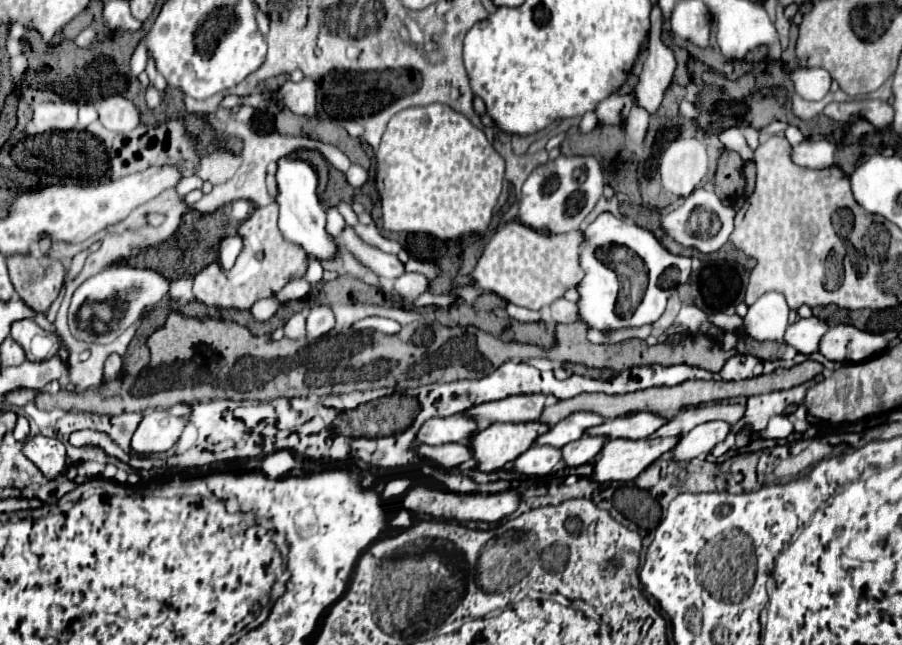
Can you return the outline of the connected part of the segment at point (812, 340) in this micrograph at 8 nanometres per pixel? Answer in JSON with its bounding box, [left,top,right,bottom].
[783,317,829,355]

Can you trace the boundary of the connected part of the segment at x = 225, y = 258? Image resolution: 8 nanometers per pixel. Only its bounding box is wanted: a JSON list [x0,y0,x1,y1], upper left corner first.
[217,235,243,271]

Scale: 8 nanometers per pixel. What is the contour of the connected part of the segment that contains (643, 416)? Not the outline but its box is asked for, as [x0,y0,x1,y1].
[585,413,667,439]

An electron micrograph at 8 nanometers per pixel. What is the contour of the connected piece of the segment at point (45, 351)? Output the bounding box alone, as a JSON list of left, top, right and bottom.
[11,319,59,361]

